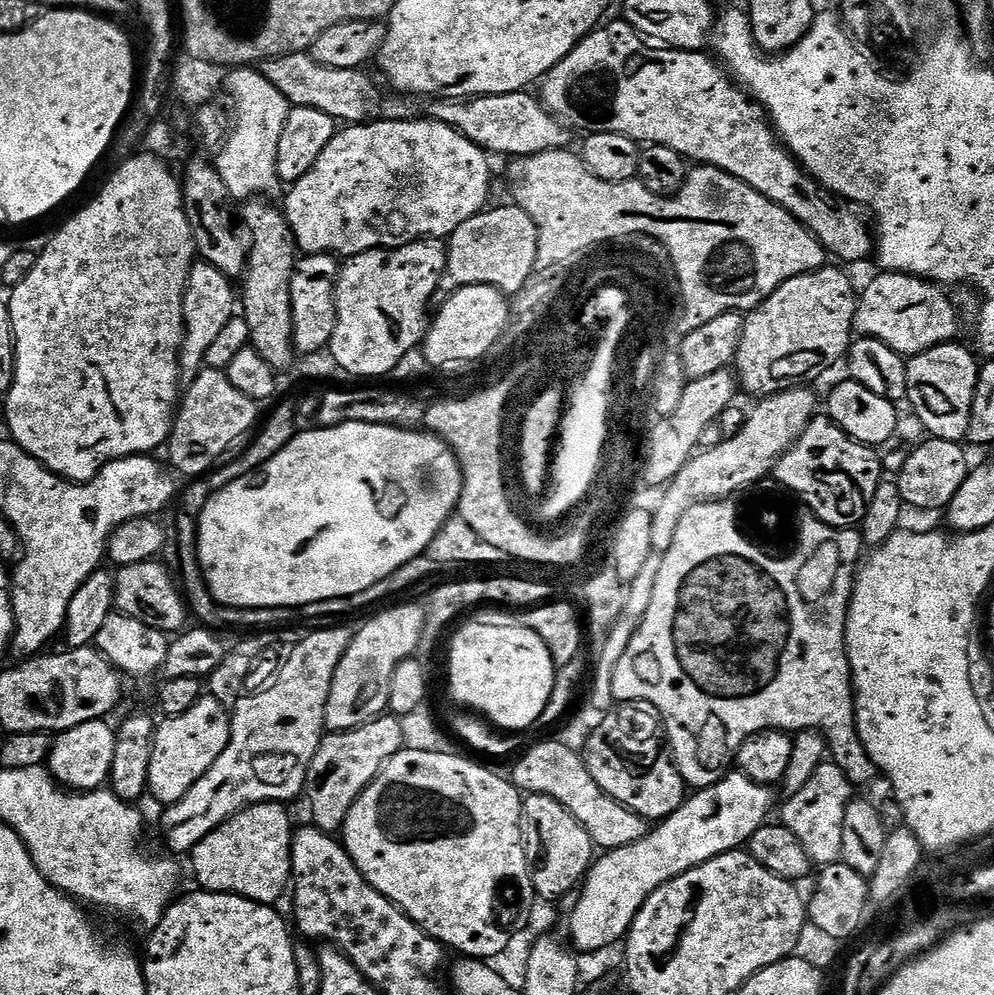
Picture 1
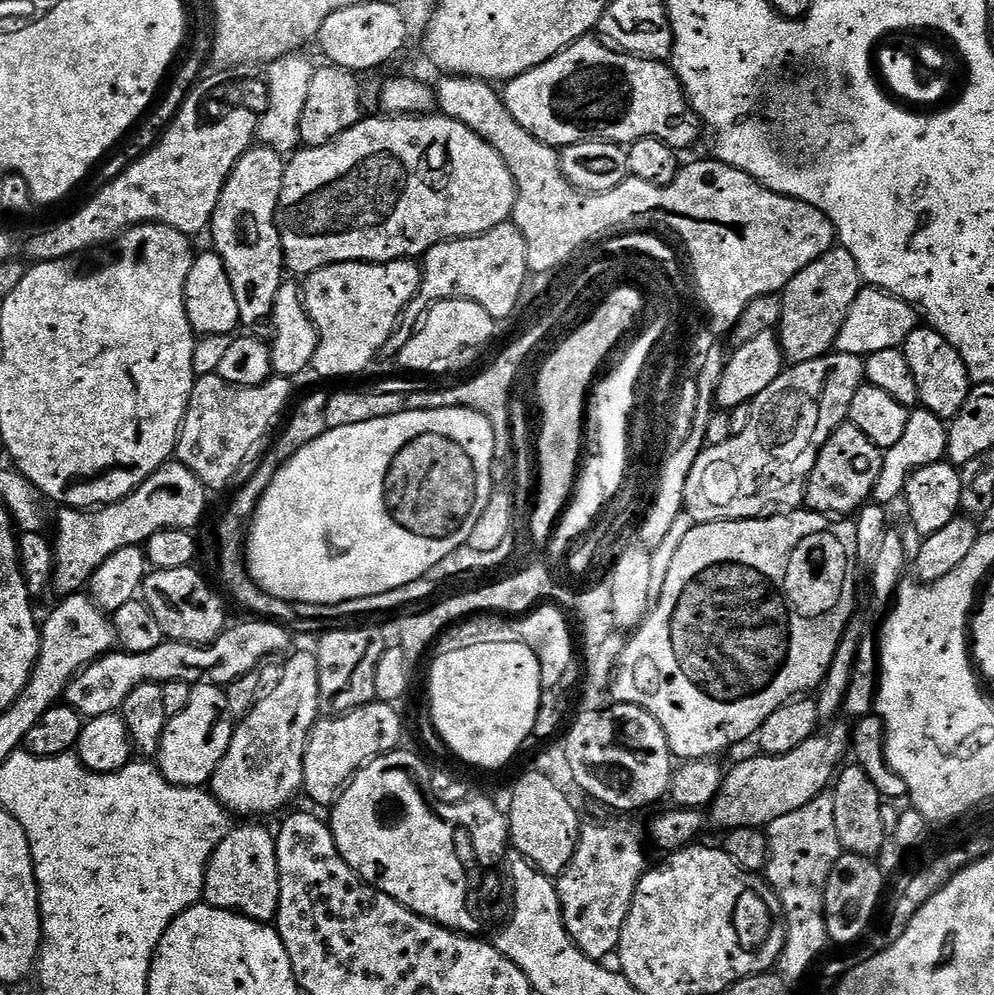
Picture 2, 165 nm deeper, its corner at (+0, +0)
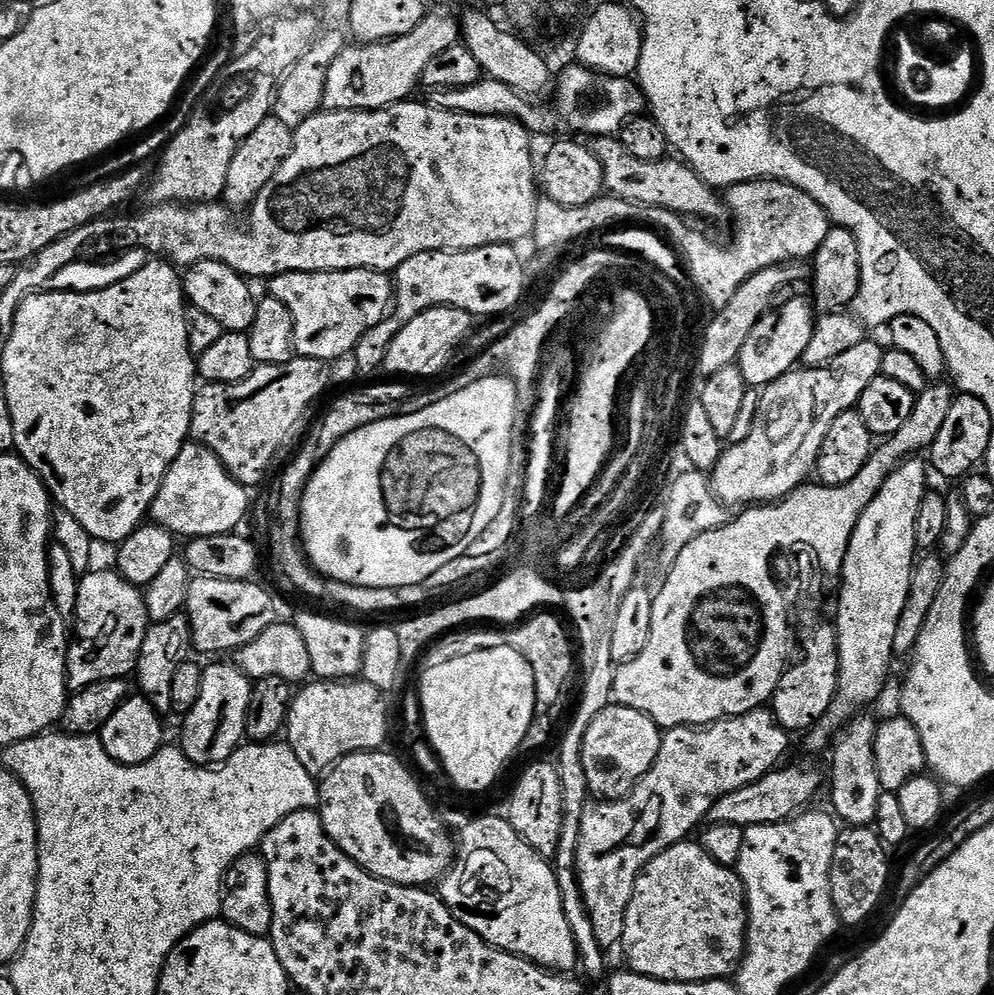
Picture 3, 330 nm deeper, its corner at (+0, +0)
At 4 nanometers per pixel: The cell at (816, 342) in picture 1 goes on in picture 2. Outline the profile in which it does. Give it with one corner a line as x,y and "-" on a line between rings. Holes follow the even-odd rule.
834,246
822,258
810,262
806,270
802,270
786,285
782,293
781,318
778,325
780,348
784,352
784,359
789,365
801,364
817,360
829,355
835,349
836,339
842,330
842,322
846,322
850,306
854,298
858,298
862,287
858,262
854,262
854,254
850,254
845,248

